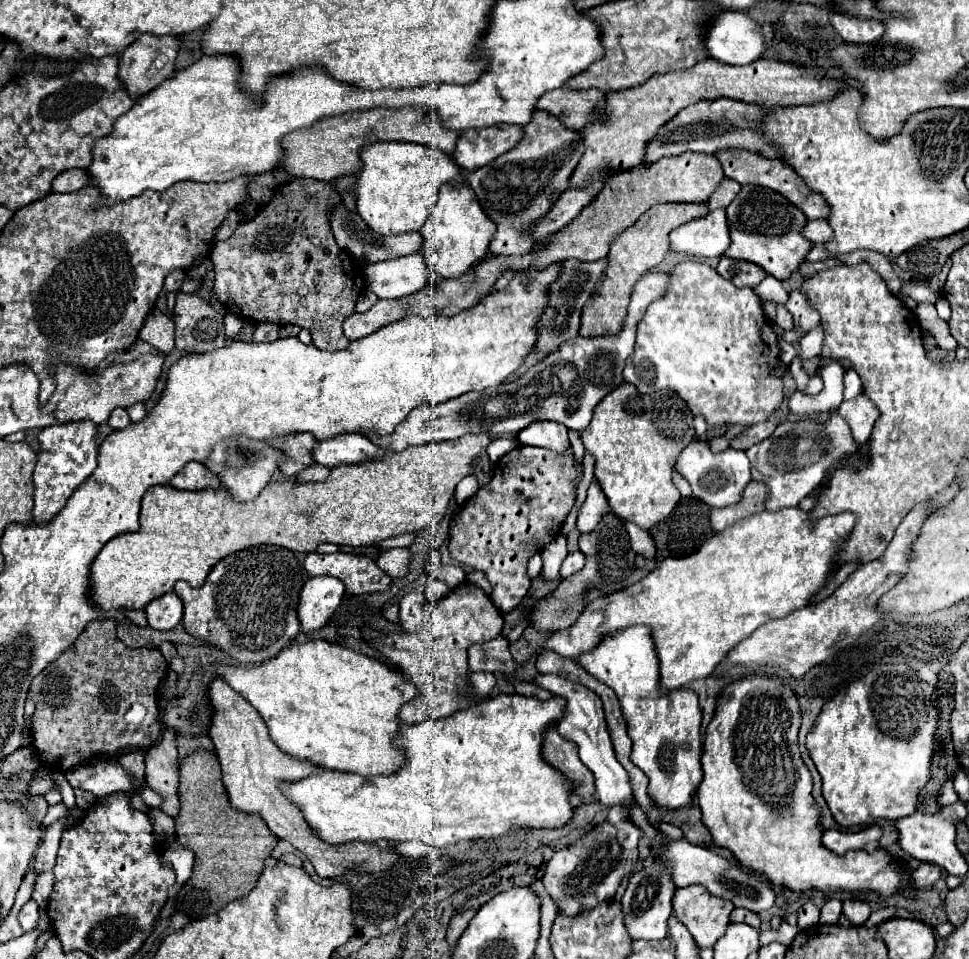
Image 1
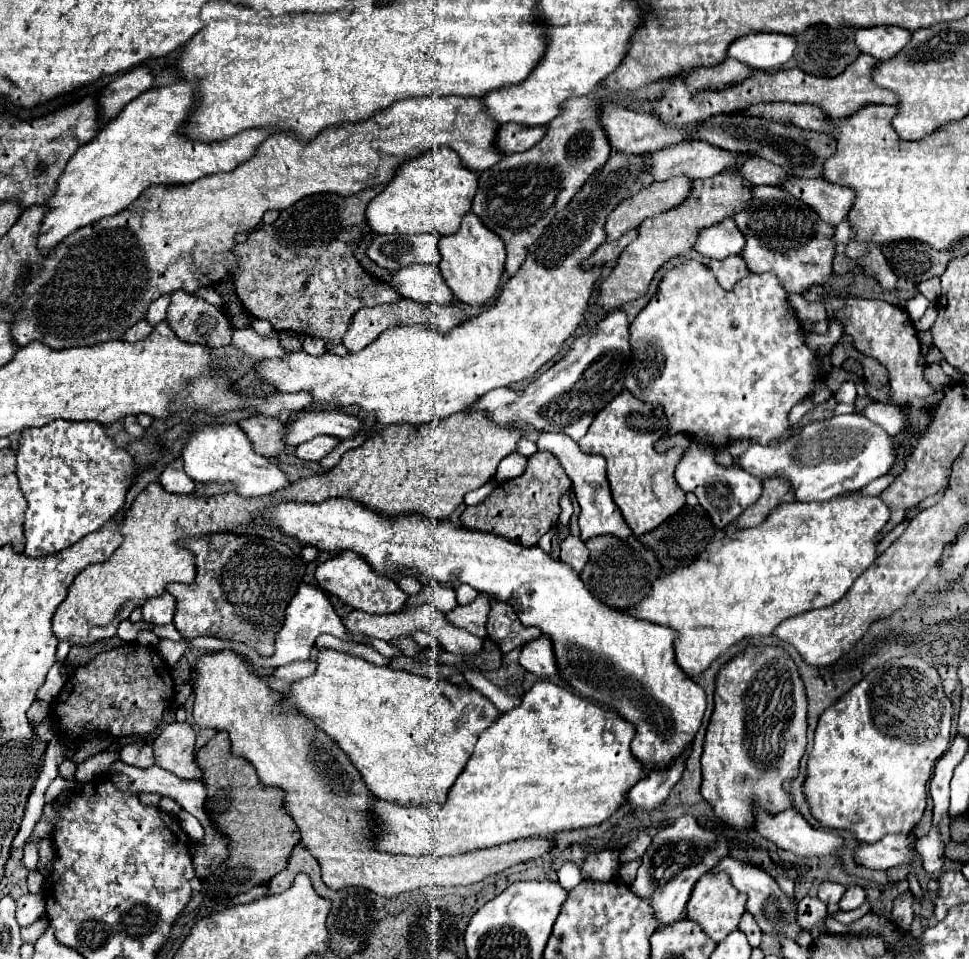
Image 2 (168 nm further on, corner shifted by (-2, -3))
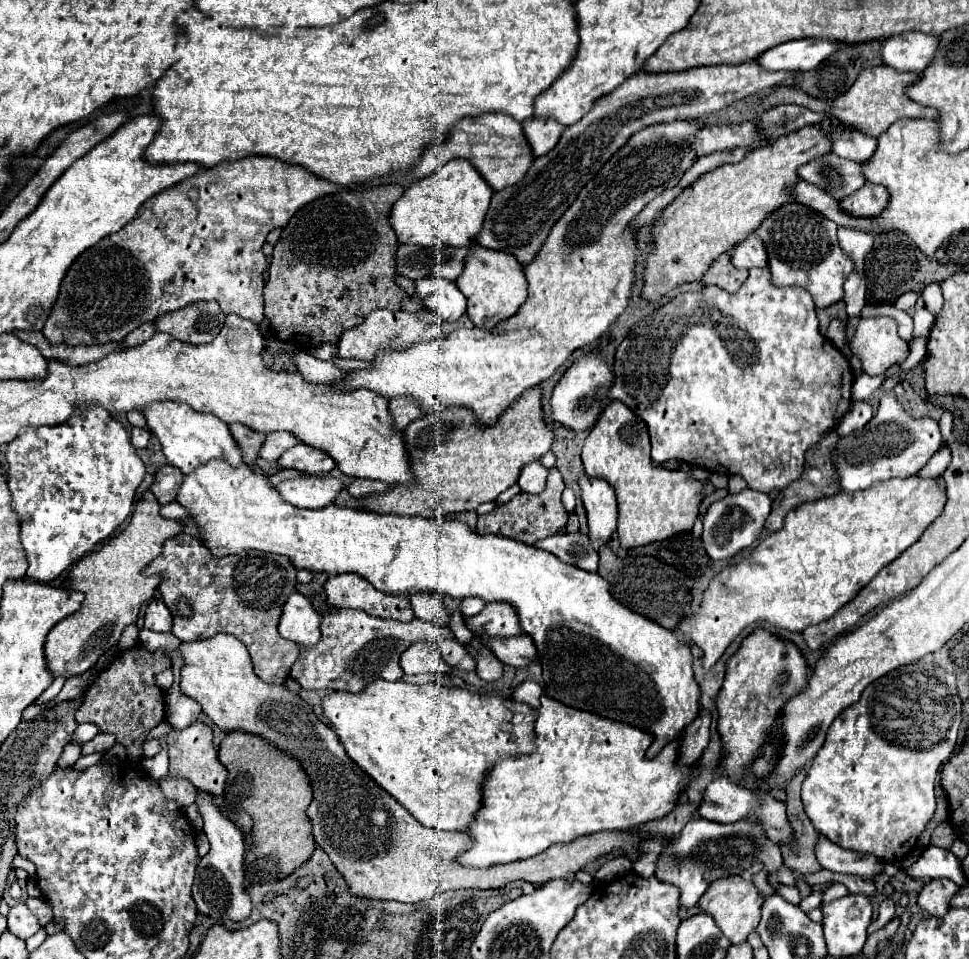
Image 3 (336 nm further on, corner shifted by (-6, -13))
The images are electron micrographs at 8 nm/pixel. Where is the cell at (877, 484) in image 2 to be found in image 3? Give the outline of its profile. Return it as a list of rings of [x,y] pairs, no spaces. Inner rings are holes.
[[[945,445],[931,457],[929,465],[925,465],[925,469],[919,473],[919,477],[939,477],[947,469],[949,463],[951,463],[951,449]]]

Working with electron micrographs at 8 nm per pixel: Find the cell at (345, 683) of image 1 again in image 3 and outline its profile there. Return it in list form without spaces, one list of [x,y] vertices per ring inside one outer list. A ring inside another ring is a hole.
[[[375,681],[361,693],[335,691],[323,699],[325,717],[333,723],[347,755],[421,825],[441,831],[467,831],[481,809],[481,789],[487,773],[501,755],[521,757],[533,751],[535,709],[523,701],[479,695],[467,689],[445,689],[437,683],[411,685],[405,681]]]

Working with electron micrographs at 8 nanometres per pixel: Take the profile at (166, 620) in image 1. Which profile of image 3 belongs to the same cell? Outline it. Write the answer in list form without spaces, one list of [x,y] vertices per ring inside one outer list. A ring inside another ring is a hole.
[[[155,597],[145,611],[145,627],[151,631],[157,631],[157,633],[167,633],[173,627],[171,613],[159,597]]]

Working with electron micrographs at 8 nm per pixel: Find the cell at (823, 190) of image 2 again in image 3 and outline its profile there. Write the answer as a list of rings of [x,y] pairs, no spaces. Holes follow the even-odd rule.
[[[867,183],[851,197],[845,197],[841,201],[841,207],[855,217],[875,217],[887,209],[887,191],[883,185]]]

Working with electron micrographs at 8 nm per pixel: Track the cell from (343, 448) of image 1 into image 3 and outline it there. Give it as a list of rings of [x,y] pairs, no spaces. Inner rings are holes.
[[[297,443],[279,457],[277,467],[295,469],[295,471],[309,473],[309,475],[321,475],[321,473],[329,473],[335,467],[335,461],[319,449],[313,449],[305,443]]]

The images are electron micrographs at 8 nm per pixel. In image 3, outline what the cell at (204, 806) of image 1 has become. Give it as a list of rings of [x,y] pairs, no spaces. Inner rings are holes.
[[[229,731],[223,743],[219,745],[219,759],[229,771],[227,787],[223,799],[231,811],[247,811],[255,825],[251,833],[251,849],[245,853],[247,875],[253,877],[253,883],[269,883],[291,875],[297,867],[301,867],[315,851],[315,841],[311,835],[311,819],[307,817],[307,807],[313,801],[313,789],[303,765],[291,757],[287,751],[277,749],[275,745],[267,743],[263,737],[243,733],[243,731]]]

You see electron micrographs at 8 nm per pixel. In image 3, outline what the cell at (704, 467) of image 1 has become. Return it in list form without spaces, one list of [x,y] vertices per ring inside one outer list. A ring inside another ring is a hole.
[[[743,489],[737,495],[727,495],[725,499],[715,501],[703,519],[701,539],[703,539],[707,555],[713,561],[735,559],[741,551],[749,549],[759,539],[763,531],[763,521],[767,519],[769,511],[771,511],[771,497],[753,489]]]

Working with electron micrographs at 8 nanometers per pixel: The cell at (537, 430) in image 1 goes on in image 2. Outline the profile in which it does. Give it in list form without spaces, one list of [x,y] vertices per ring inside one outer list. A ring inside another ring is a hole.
[[[541,433],[537,439],[537,449],[551,451],[559,459],[559,463],[565,469],[565,473],[569,475],[569,479],[573,481],[575,499],[581,505],[579,527],[581,527],[583,541],[597,537],[597,535],[615,535],[619,539],[629,539],[633,535],[629,525],[623,521],[619,507],[611,499],[611,489],[609,489],[609,481],[605,475],[605,459],[603,457],[583,453],[573,439],[567,439],[567,435],[559,435],[559,433]]]

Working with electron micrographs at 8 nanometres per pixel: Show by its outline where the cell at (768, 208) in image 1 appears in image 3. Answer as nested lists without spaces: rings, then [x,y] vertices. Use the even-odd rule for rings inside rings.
[[[787,203],[771,213],[755,233],[767,247],[769,271],[777,287],[799,285],[811,293],[817,307],[829,307],[843,299],[843,283],[853,271],[853,261],[839,247],[833,221],[801,203]]]

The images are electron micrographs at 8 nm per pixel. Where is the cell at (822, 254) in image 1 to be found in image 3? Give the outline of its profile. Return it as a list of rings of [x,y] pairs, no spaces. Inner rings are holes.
[[[909,291],[905,293],[905,295],[901,295],[893,305],[895,305],[897,309],[905,309],[905,311],[909,311],[909,309],[913,309],[913,305],[915,305],[918,297],[918,293]]]

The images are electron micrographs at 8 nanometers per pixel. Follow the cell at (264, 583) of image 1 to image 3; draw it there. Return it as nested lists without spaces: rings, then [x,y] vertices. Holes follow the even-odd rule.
[[[179,533],[165,541],[163,551],[141,571],[143,575],[161,575],[159,593],[163,603],[173,615],[173,629],[171,633],[181,641],[199,641],[209,639],[221,631],[233,633],[249,651],[251,663],[255,667],[255,673],[267,681],[267,683],[283,683],[289,677],[289,671],[299,655],[299,647],[291,645],[291,641],[283,641],[277,633],[277,623],[281,617],[281,607],[285,599],[295,593],[295,573],[297,569],[291,565],[287,557],[265,553],[265,551],[247,551],[243,555],[229,555],[229,557],[213,557],[205,545],[199,545],[199,539]],[[225,597],[233,597],[235,603],[223,605]]]

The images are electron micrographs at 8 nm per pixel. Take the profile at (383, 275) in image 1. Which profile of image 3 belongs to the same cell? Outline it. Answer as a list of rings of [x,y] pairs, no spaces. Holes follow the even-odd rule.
[[[423,277],[415,283],[417,297],[421,297],[425,307],[435,311],[443,321],[457,321],[465,313],[467,299],[455,283],[443,277]]]

